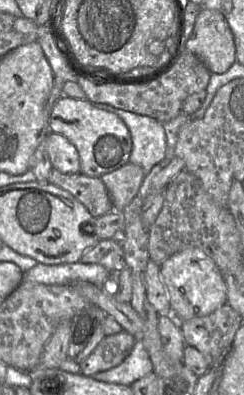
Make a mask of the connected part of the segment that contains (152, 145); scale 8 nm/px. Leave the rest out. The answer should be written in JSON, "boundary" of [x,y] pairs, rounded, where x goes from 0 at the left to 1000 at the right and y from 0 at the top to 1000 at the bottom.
{"boundary":[[[381,263],[406,276],[480,291],[520,319],[541,357],[525,410],[582,425],[594,446],[676,403],[680,339],[660,309],[443,263]]]}

